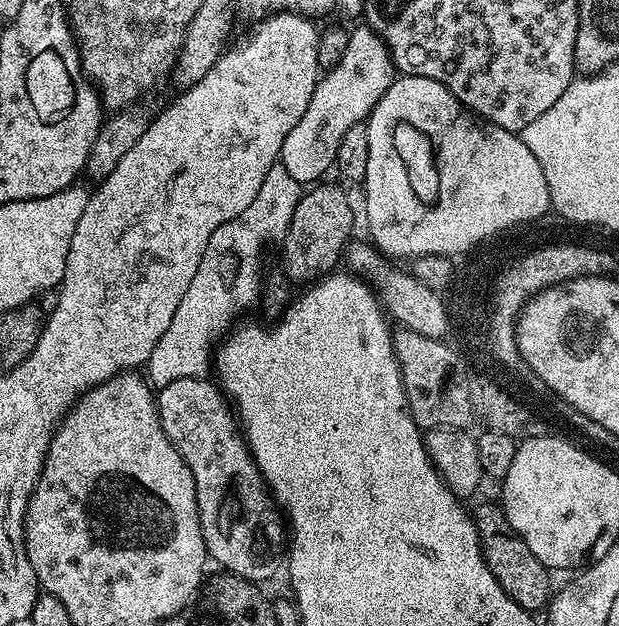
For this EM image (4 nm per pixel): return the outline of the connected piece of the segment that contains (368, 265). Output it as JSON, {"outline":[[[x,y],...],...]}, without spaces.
{"outline":[[[366,240],[363,242],[351,241],[344,251],[344,262],[345,265],[351,266],[347,267],[355,275],[367,276],[366,274],[370,274],[369,281],[372,283],[385,313],[393,321],[395,318],[399,327],[412,332],[420,332],[420,336],[429,338],[445,339],[447,337],[446,329],[451,329],[452,323],[443,295],[437,290],[428,288],[428,284],[416,280],[416,276],[410,273],[409,269],[397,270],[394,267],[397,265],[384,260],[383,255],[379,254],[377,249]]]}

